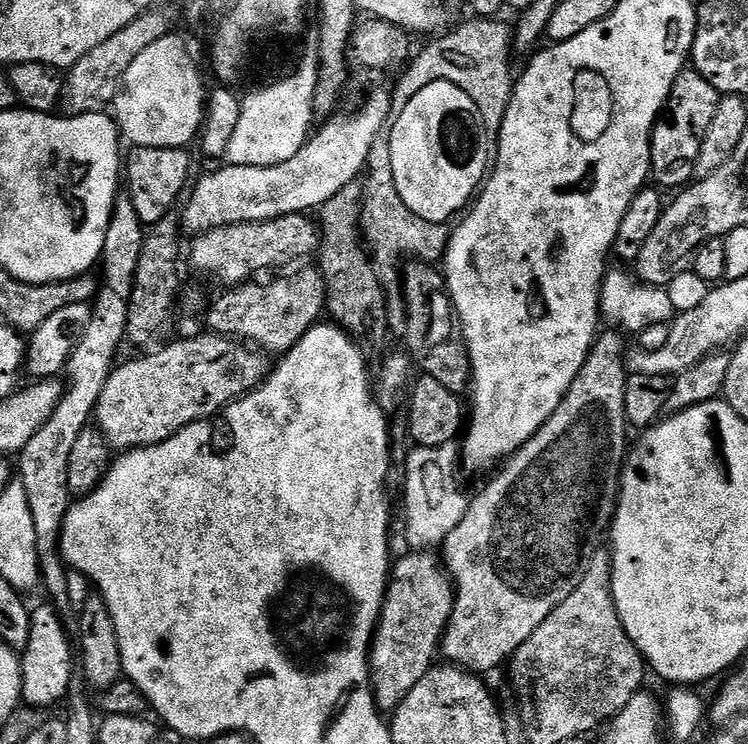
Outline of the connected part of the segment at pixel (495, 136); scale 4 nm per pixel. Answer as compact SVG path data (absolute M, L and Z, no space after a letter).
M468 18L465 24L437 35L433 39L436 40L433 44L426 45L420 53L417 51L407 67L399 73L401 76L396 88L391 89L391 119L396 120L400 117L402 110L406 110L407 104L414 99L414 94L418 94L418 90L422 90L422 86L430 86L430 82L439 80L450 82L458 86L458 90L466 90L466 94L470 94L470 102L474 102L478 110L478 129L480 128L478 147L483 152L495 153L496 142L500 139L500 127L504 121L506 100L500 96L488 96L483 100L476 88L504 87L508 90L513 87L512 72L508 69L508 44L510 48L514 36L509 25L507 28L506 25L499 24L500 22L496 18Z

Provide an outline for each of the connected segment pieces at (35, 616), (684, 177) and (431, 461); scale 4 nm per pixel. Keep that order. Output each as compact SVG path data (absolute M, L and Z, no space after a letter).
M33 607L29 615L29 626L30 636L26 638L26 646L20 656L20 695L27 707L45 710L67 694L72 672L74 676L74 654L69 637L67 640L64 626L54 609Z
M685 70L674 82L672 92L668 96L668 103L664 111L656 118L656 125L652 127L652 171L651 179L661 189L672 188L680 190L693 179L693 161L696 159L700 142L704 139L704 131L710 126L710 118L716 109L721 93L706 82L699 72Z
M419 446L411 449L408 461L404 464L404 520L408 525L404 528L404 536L408 539L408 548L412 550L432 550L443 545L445 538L454 530L466 514L470 503L469 493L460 489L456 481L456 468L452 465L452 448L448 446L437 446L435 448L421 448Z

